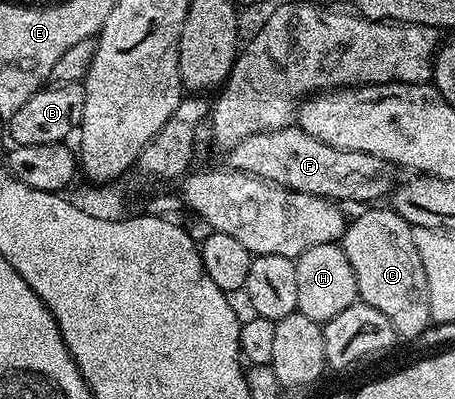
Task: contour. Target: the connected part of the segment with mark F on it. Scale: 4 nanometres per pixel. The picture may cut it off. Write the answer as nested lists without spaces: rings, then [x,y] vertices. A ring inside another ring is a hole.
[[[294,124],[284,125],[282,129],[266,129],[241,138],[226,153],[226,164],[232,169],[295,192],[328,198],[335,203],[382,202],[379,200],[382,197],[384,200],[390,194],[397,181],[396,170],[390,161],[361,151],[341,151],[337,147],[329,147],[329,143],[321,143],[321,139],[305,135],[305,131]]]

